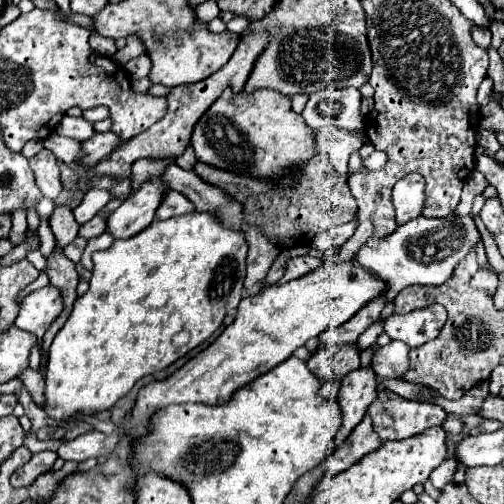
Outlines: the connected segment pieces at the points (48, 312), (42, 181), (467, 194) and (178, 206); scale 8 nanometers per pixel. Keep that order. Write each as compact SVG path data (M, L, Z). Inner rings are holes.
M45 286L41 290L31 292L29 296L23 298L21 310L17 316L17 326L21 330L29 330L38 338L39 352L43 362L43 370L47 367L48 355L42 349L42 338L49 324L57 314L63 310L63 294L55 286Z
M41 150L29 162L31 162L31 170L35 174L35 182L41 190L41 194L49 200L57 200L57 196L63 190L63 184L61 184L61 178L59 178L59 168L55 164L53 152L51 150Z
M475 170L475 172L467 178L467 182L465 182L465 186L463 186L461 202L459 202L455 214L469 214L469 212L471 212L471 206L473 206L473 198L475 198L475 194L483 192L485 186L487 186L487 178L485 178L481 172Z
M169 188L161 200L161 206L157 208L157 218L159 220L165 220L165 218L171 218L171 216L181 216L181 214L187 214L193 210L193 204L177 190Z

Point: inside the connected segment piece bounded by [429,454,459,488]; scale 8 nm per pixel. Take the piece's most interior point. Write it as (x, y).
(443, 475)

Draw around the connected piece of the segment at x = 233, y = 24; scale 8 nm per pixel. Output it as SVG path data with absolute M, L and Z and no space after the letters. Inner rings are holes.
M235 16L229 24L227 24L227 30L235 32L235 34L243 34L245 28L249 28L251 24L251 18L249 16Z

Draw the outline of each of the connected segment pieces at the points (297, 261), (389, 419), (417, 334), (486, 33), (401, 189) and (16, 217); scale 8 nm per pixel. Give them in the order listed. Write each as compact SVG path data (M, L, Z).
M299 256L299 258L293 258L289 260L289 266L287 266L287 272L285 276L281 278L279 284L287 284L291 280L297 280L313 270L317 270L317 266L321 266L323 260L321 258L315 258L315 256Z
M383 390L369 406L367 416L373 420L373 428L381 440L405 440L431 426L441 426L445 410L435 404L411 402L391 390Z
M431 304L409 314L391 314L385 320L385 332L391 340L401 340L409 348L417 348L433 340L447 320L447 310L441 304Z
M475 25L472 28L472 38L479 47L488 48L491 44L492 34L489 28L481 28Z
M411 172L397 180L393 188L393 206L397 226L403 226L411 218L421 216L425 208L425 178L417 172Z
M23 209L16 210L12 214L11 220L12 228L8 239L14 246L18 246L23 242L28 227L25 211Z

